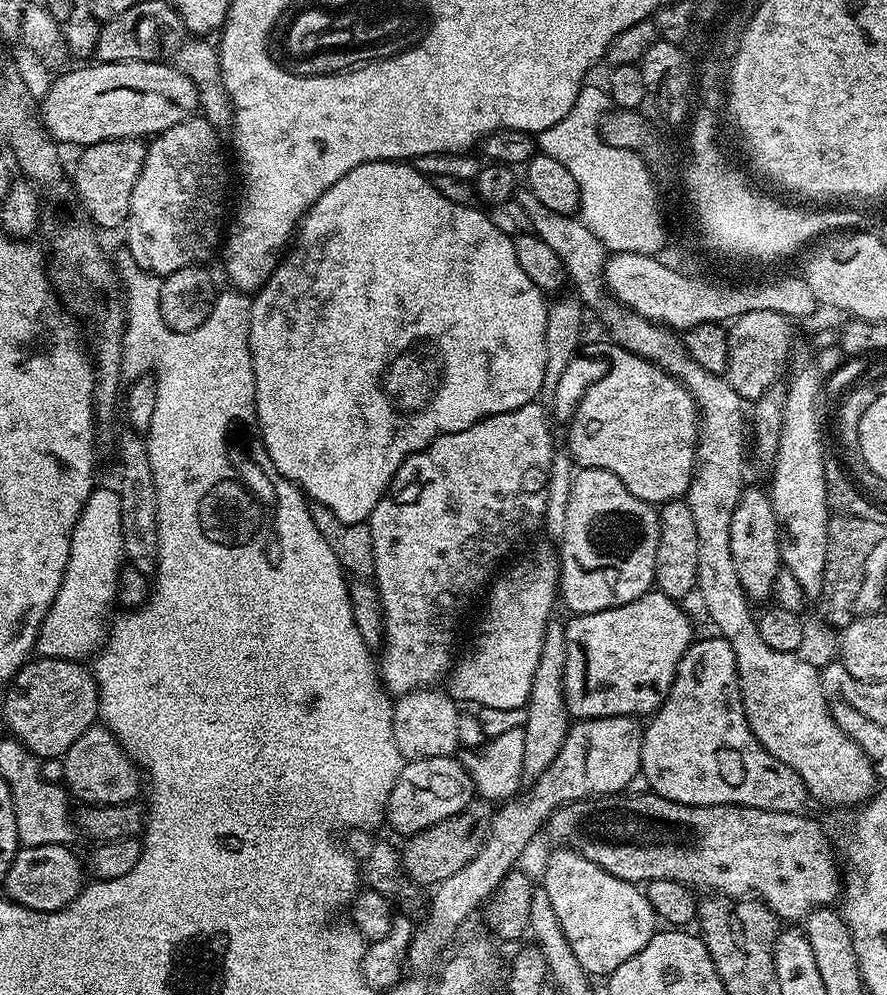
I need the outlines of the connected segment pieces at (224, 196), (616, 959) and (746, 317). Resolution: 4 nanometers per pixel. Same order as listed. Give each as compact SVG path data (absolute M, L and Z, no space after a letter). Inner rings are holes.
M197 114L178 122L178 126L170 126L170 130L161 132L147 145L148 153L132 191L126 221L126 247L144 272L163 278L182 267L203 265L215 252L217 255L226 232L224 207L228 204L228 164L224 161L220 136L221 133L209 120Z
M567 846L557 847L557 852L548 856L544 864L544 880L542 887L546 894L550 894L550 903L554 905L554 914L558 914L558 922L562 925L562 934L566 936L566 942L570 944L570 950L574 950L574 958L578 958L578 966L588 973L589 977L607 978L611 976L626 958L634 958L646 942L658 931L658 917L656 911L650 906L647 895L637 885L628 880L614 878L602 866L590 862L575 848Z
M774 310L744 313L731 321L728 334L726 379L746 402L755 402L785 375L792 352L793 321ZM784 372L784 373L783 373ZM782 375L782 376L780 376Z

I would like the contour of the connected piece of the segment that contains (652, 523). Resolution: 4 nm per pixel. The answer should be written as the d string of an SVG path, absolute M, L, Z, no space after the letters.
M580 468L570 486L569 505L566 506L565 530L558 541L560 566L559 595L569 613L581 616L614 606L626 606L656 583L656 551L660 537L660 514L642 498L634 498L614 474L597 468Z

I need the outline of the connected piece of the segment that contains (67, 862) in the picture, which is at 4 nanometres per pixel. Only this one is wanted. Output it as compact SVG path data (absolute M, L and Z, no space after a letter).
M67 844L21 847L10 862L10 870L2 882L3 895L12 903L21 904L30 910L62 910L70 902L74 902L74 898L78 898L86 883L85 865L72 850Z

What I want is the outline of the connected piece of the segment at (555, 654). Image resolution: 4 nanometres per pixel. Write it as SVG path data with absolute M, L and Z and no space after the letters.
M553 618L548 622L542 654L539 655L534 682L531 683L531 697L524 708L526 722L522 724L524 733L522 766L524 777L528 780L536 779L549 768L550 762L557 757L570 727L570 717L564 698L565 632L563 621L558 620Z

